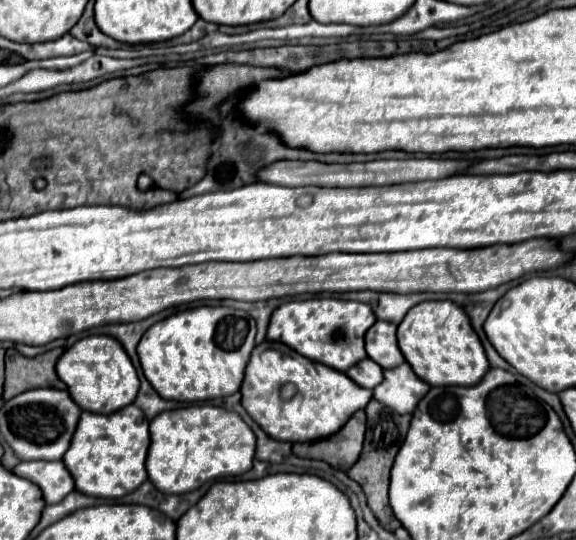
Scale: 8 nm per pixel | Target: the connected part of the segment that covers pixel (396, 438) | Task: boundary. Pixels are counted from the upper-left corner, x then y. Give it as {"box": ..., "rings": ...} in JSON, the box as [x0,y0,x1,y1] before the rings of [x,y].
{"box":[347,399,411,493],"rings":[[[371,399],[367,409],[367,435],[365,435],[365,447],[363,453],[359,457],[359,461],[347,471],[347,475],[351,479],[355,479],[365,493],[387,493],[385,489],[385,481],[389,481],[389,473],[391,473],[391,465],[395,461],[397,451],[401,449],[407,429],[409,429],[409,421],[411,415],[399,415],[393,413],[391,409],[385,409],[379,401]]]}

